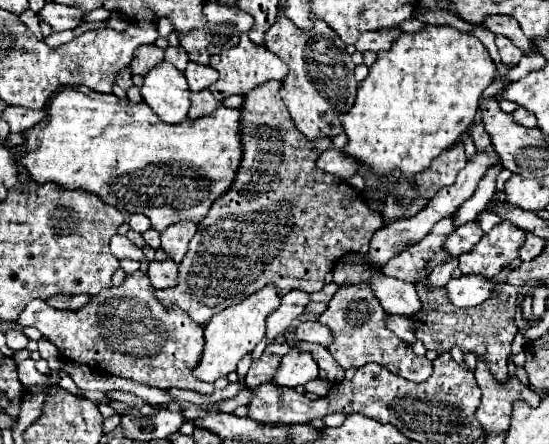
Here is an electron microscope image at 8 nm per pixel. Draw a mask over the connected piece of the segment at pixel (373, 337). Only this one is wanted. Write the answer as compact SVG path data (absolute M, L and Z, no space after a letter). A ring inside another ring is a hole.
M368 284L340 288L336 296L330 300L328 310L318 318L320 324L332 330L334 340L328 346L328 352L344 370L360 368L368 362L376 362L406 380L412 382L428 380L428 376L432 374L432 362L426 356L416 356L408 344L404 344L394 332L390 332L384 326L384 320L386 320L386 312L380 308L380 302L376 300Z

